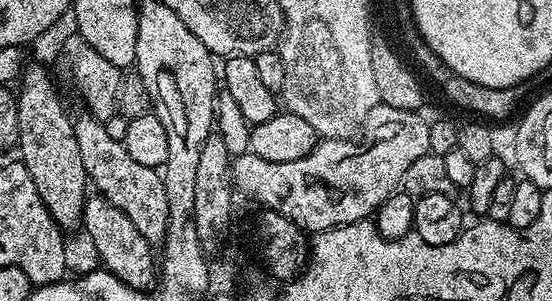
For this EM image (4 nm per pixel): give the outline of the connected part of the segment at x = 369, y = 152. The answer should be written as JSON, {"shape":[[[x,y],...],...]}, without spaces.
{"shape":[[[380,104],[372,108],[369,116],[371,123],[379,122],[378,139],[367,146],[357,146],[357,141],[349,138],[328,138],[319,141],[317,148],[308,152],[304,160],[288,160],[284,164],[276,164],[276,160],[264,160],[251,153],[242,154],[232,162],[233,189],[239,195],[247,194],[252,201],[259,202],[259,207],[275,210],[280,216],[292,220],[303,232],[331,230],[353,222],[365,222],[401,187],[402,177],[409,166],[420,160],[420,156],[430,153],[430,122],[422,116],[418,112],[402,113],[400,108]]]}

